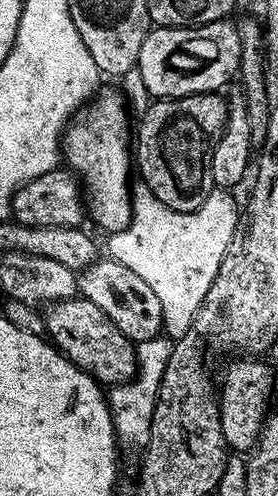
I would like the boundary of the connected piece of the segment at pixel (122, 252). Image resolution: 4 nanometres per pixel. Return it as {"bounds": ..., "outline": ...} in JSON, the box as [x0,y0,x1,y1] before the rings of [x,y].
{"bounds":[107,180,240,339],"outline":[[[138,180],[131,185],[133,218],[129,226],[107,237],[107,255],[138,274],[155,291],[161,306],[163,333],[169,339],[187,333],[237,232],[240,204],[233,196],[229,189],[215,186],[196,210],[176,211],[165,206],[144,181]]]}

